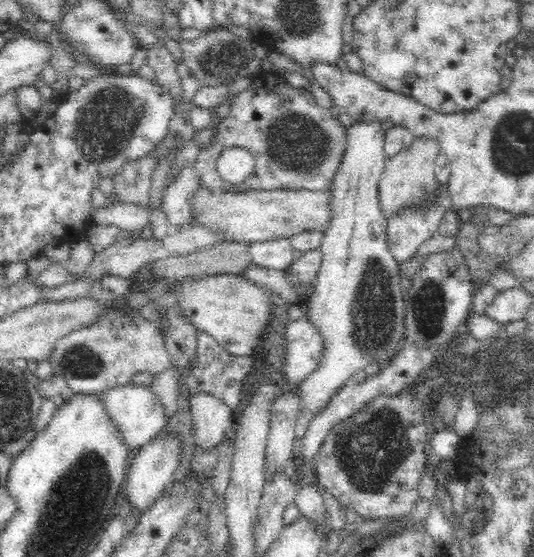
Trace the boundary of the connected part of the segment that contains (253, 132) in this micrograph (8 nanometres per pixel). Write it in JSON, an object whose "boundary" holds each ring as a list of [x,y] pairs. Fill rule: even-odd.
{"boundary":[[[262,71],[260,77],[235,95],[228,115],[219,122],[212,147],[201,151],[190,166],[207,187],[327,191],[344,155],[345,130],[335,112],[320,106],[309,91],[293,88],[276,73]],[[233,147],[246,150],[254,164],[252,173],[240,183],[221,177],[217,166],[222,151]]]}

